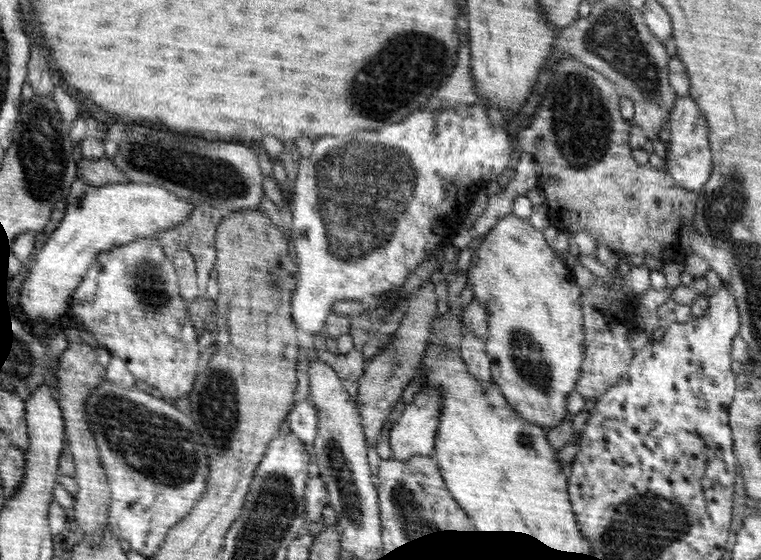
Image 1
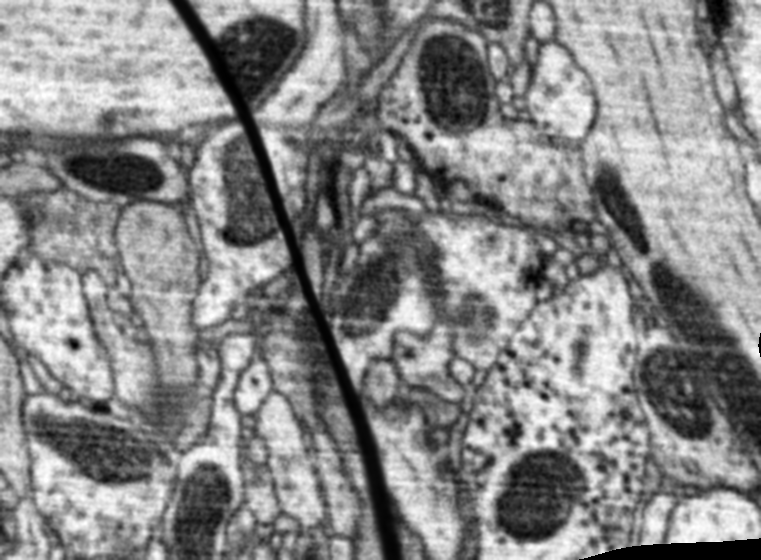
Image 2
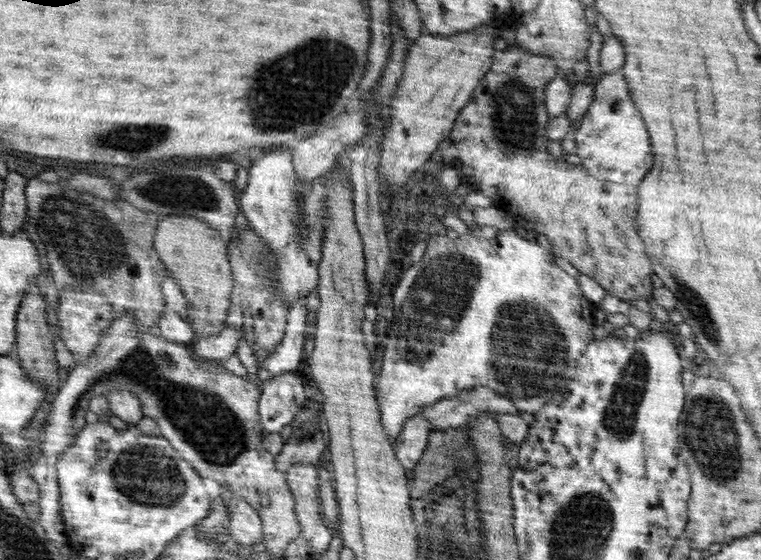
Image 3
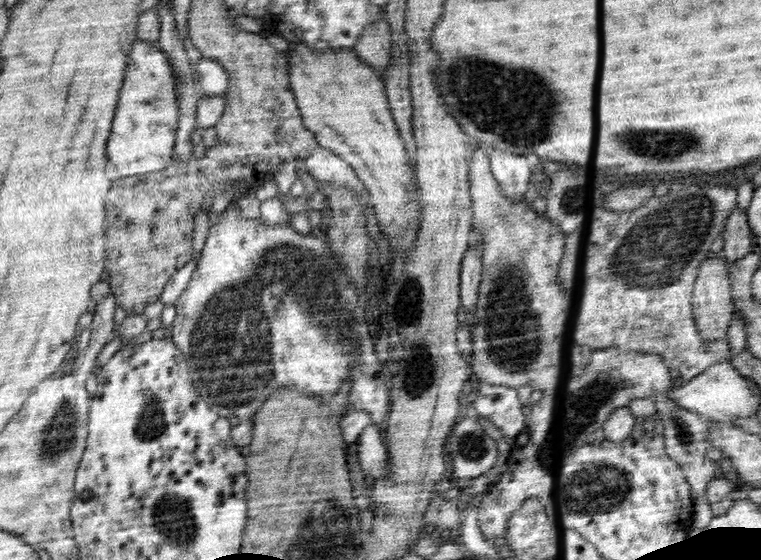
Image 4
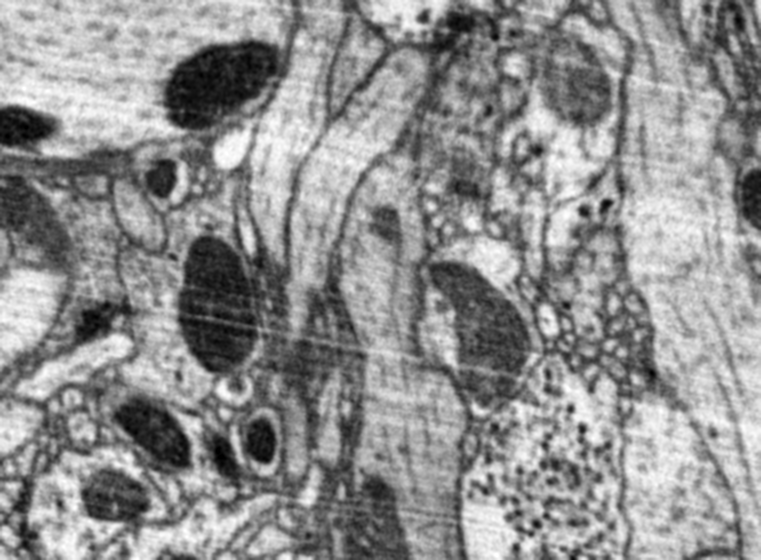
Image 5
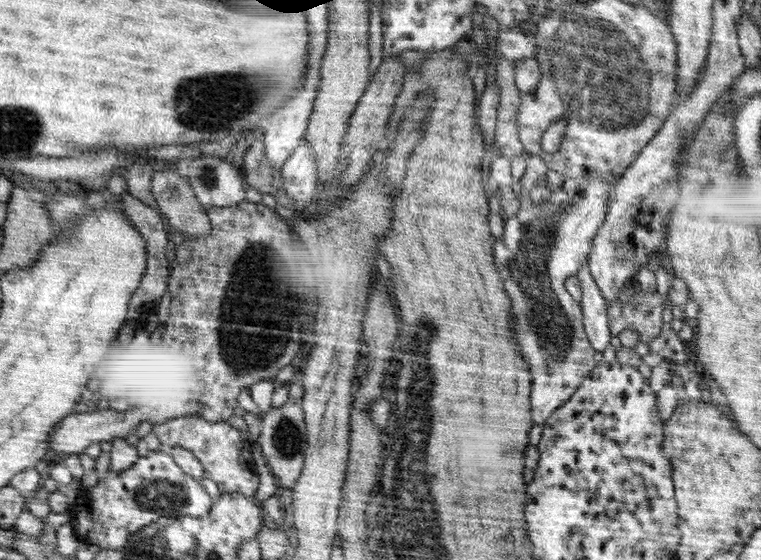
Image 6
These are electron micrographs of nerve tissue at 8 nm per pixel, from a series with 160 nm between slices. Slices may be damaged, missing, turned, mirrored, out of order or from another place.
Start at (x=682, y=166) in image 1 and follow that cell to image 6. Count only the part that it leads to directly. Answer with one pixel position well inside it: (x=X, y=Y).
(x=611, y=66)

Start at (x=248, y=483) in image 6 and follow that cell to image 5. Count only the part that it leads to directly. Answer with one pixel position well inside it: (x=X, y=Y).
(x=203, y=465)

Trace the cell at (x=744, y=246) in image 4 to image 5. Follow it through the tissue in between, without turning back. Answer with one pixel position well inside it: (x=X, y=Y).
(x=6, y=316)

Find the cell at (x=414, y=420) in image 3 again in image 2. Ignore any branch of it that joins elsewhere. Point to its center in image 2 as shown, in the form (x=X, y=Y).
(x=381, y=384)

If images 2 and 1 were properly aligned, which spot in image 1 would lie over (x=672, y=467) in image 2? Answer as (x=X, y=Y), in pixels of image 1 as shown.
(x=760, y=519)

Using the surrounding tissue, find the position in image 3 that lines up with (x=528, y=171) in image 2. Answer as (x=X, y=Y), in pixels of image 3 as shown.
(x=577, y=214)

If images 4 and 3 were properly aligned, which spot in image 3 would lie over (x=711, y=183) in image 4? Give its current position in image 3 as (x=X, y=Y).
(x=34, y=173)

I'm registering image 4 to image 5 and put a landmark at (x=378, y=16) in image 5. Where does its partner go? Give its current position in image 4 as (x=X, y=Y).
(x=370, y=36)

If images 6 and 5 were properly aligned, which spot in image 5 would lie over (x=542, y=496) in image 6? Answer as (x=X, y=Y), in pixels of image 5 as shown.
(x=483, y=495)

